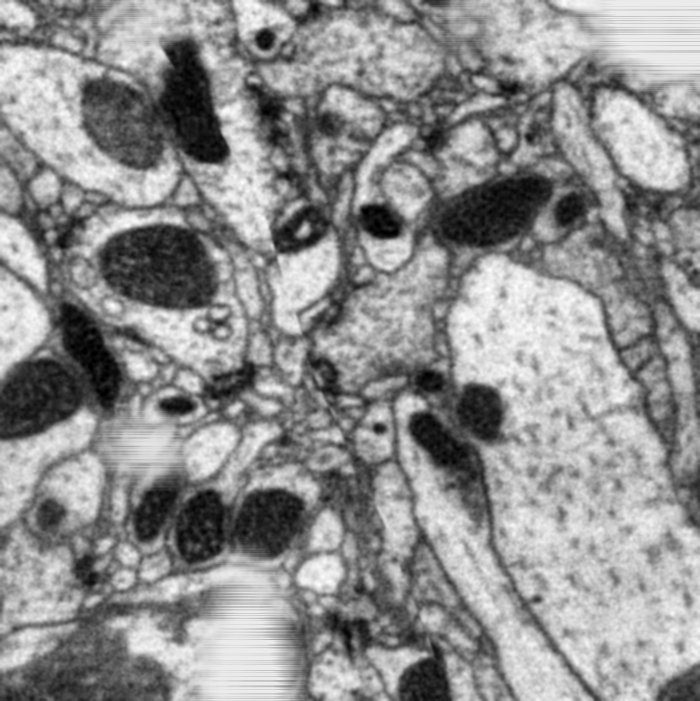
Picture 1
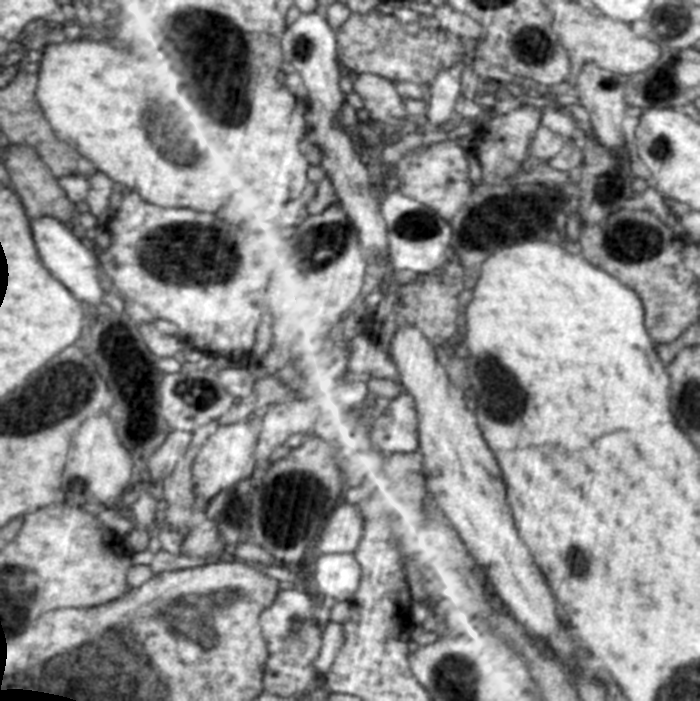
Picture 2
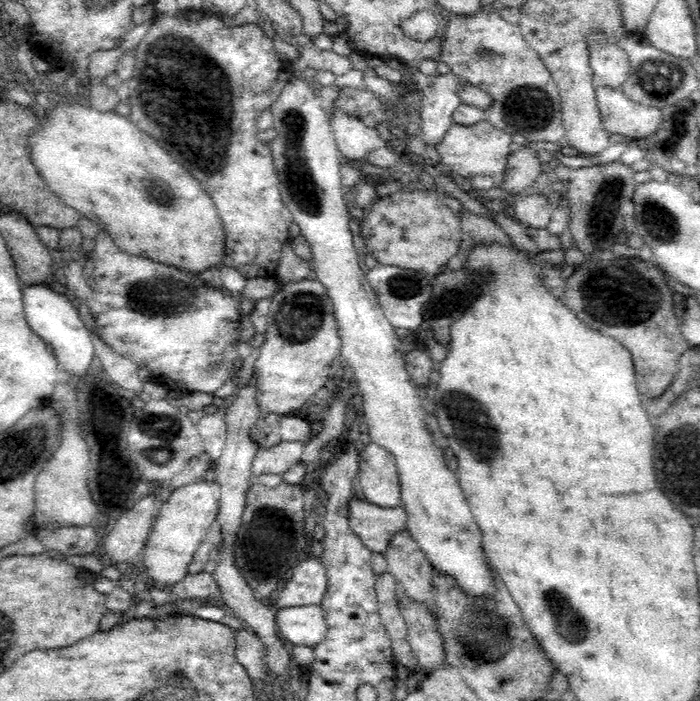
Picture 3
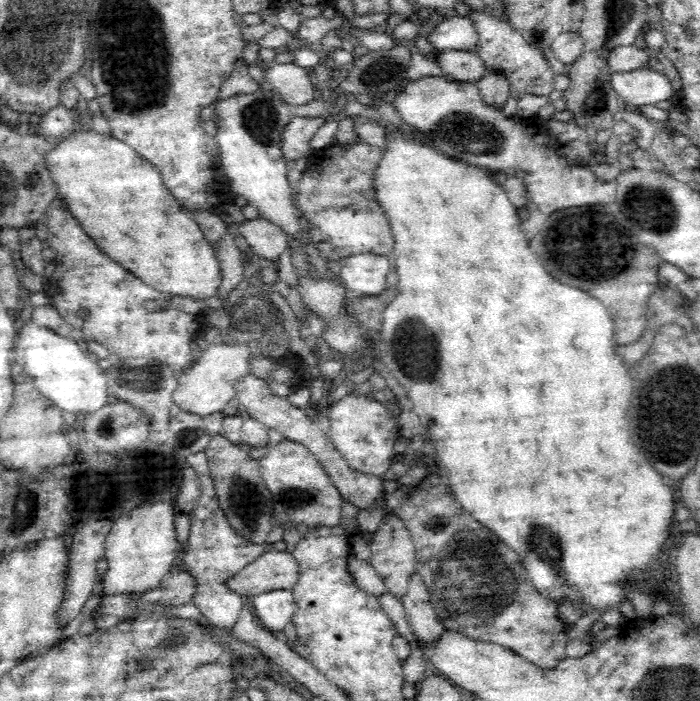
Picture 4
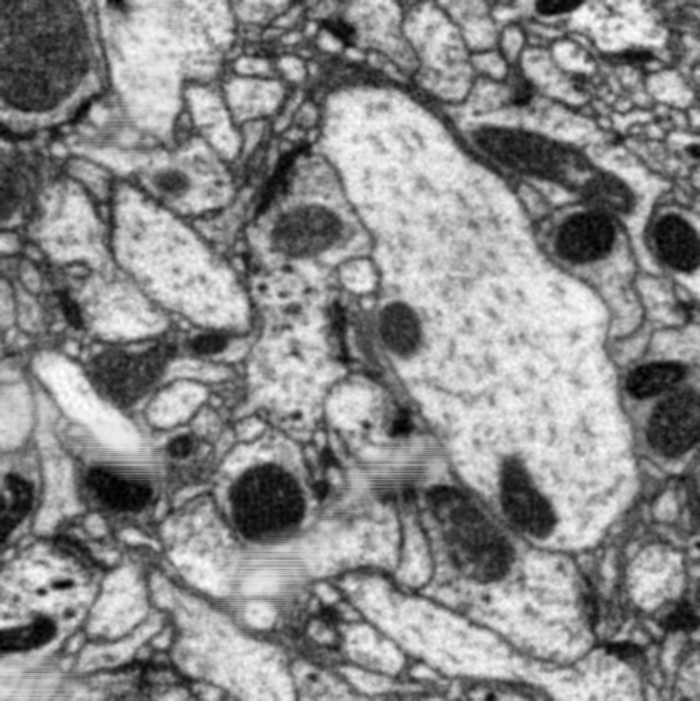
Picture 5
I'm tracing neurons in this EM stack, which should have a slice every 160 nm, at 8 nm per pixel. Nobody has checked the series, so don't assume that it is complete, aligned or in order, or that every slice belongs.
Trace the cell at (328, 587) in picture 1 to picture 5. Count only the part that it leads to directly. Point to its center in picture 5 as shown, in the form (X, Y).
(260, 615)

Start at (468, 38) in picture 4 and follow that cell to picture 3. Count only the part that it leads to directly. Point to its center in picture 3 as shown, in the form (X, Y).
(441, 100)

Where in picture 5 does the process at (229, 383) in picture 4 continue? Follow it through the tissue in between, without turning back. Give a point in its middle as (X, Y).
(175, 405)

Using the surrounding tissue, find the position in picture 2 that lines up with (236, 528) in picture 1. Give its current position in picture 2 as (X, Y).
(267, 518)

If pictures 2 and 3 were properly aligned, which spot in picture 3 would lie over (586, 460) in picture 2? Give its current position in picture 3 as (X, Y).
(572, 519)

